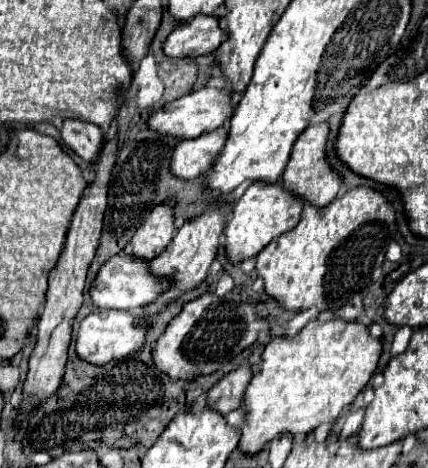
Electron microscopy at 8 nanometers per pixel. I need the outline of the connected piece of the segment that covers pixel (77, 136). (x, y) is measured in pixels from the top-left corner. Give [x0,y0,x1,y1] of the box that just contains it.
[60,119,104,161]

